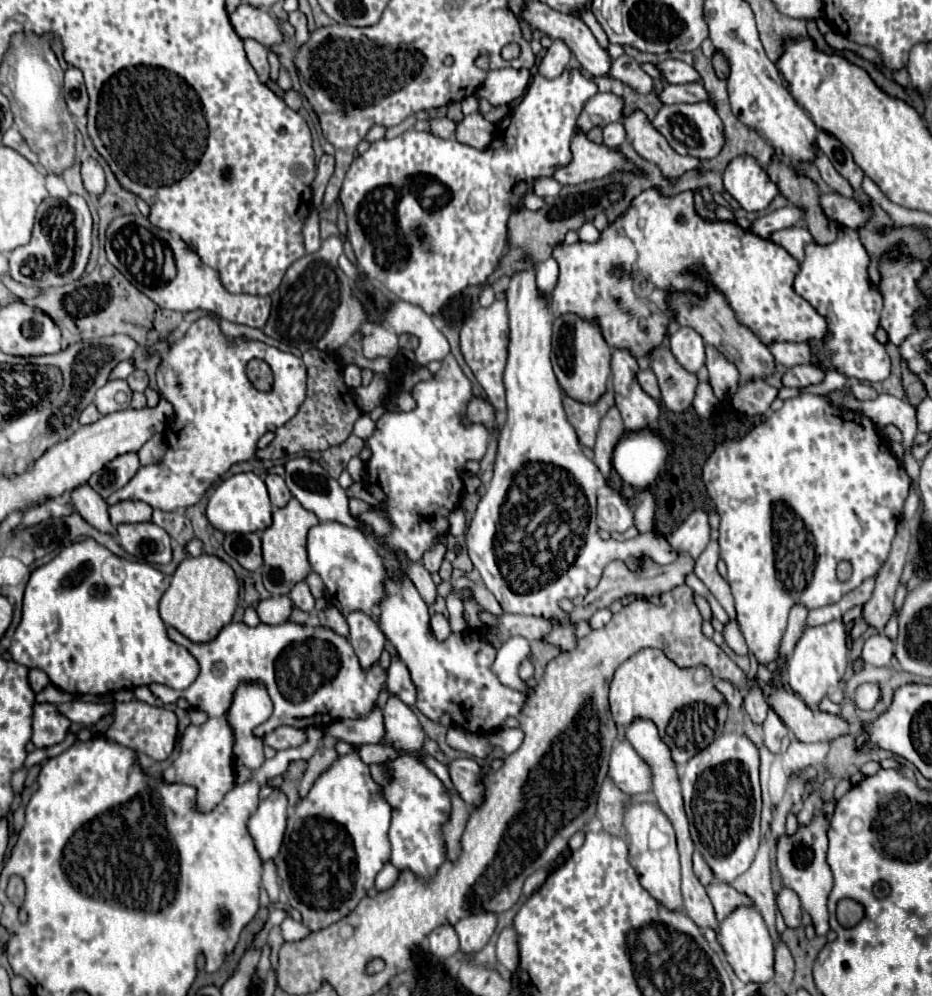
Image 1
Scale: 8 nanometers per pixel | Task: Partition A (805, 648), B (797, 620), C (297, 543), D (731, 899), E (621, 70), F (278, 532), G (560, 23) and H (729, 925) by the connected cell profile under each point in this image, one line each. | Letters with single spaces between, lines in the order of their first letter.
A
B
C F
D
E
G
H

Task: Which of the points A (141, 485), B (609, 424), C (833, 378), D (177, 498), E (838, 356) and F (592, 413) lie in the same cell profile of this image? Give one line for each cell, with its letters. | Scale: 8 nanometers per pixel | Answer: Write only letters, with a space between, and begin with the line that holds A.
A D
B
C
E
F

